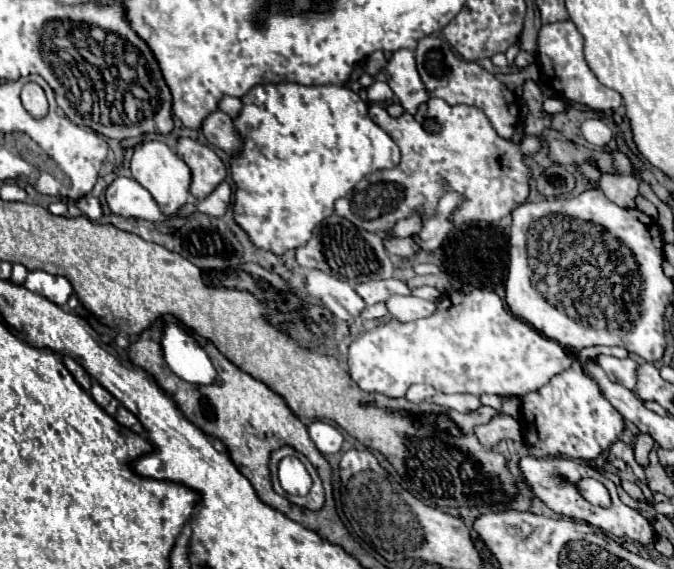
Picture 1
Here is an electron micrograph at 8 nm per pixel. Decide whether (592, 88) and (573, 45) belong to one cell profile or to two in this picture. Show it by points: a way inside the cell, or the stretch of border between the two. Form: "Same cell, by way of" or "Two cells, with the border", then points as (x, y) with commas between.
Same cell, by way of (581, 67)

